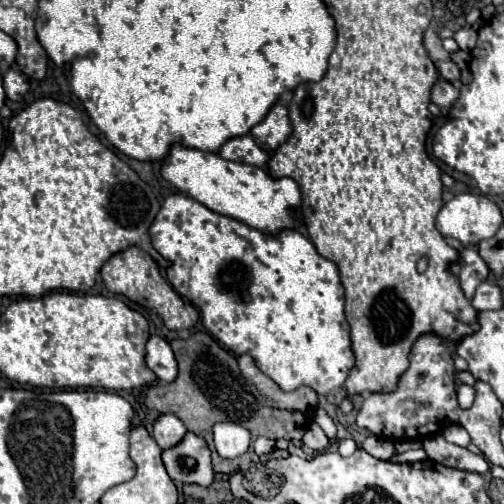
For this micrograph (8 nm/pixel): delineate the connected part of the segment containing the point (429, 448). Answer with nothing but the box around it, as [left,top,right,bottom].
[422,433,490,475]

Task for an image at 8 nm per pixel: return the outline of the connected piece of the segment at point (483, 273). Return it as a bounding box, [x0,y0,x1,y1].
[450,247,488,299]

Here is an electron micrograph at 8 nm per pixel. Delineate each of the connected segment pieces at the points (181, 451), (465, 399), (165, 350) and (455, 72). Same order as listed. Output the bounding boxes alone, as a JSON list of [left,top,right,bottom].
[[162,433,214,487],[458,385,474,409],[146,335,178,383],[436,61,460,83]]

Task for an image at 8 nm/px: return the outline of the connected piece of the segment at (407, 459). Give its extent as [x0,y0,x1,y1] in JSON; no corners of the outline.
[392,449,426,463]

